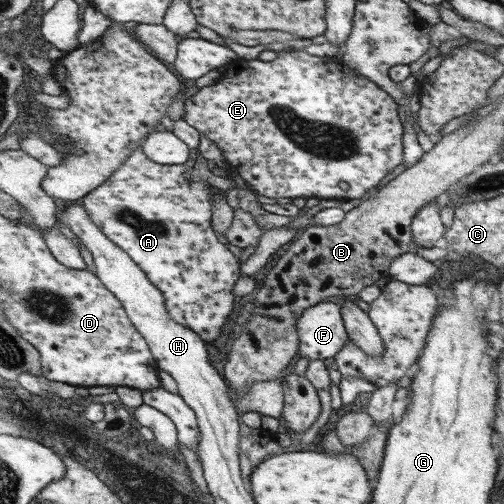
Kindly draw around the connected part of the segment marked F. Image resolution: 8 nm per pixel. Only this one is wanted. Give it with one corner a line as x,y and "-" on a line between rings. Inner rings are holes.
336,299
309,308
297,324
300,357
309,360
335,358
350,341
344,312

